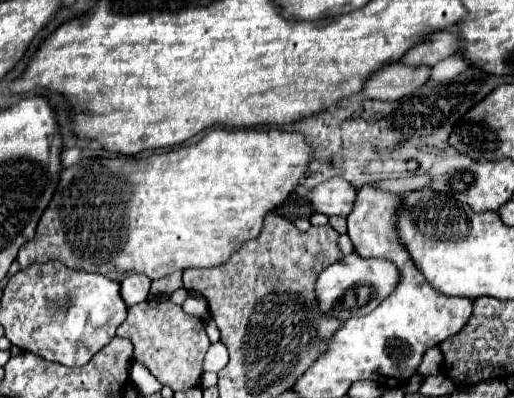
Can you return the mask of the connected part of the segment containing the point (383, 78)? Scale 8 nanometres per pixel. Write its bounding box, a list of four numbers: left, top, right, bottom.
[364,63,430,101]

